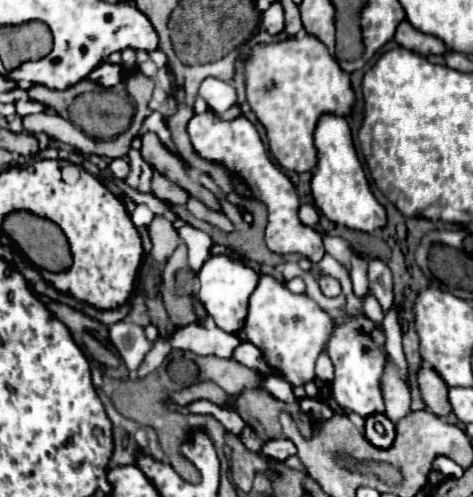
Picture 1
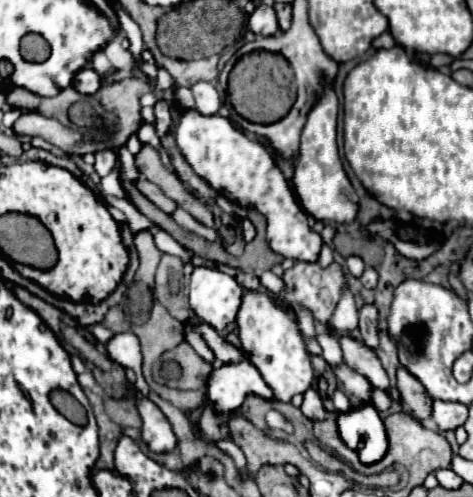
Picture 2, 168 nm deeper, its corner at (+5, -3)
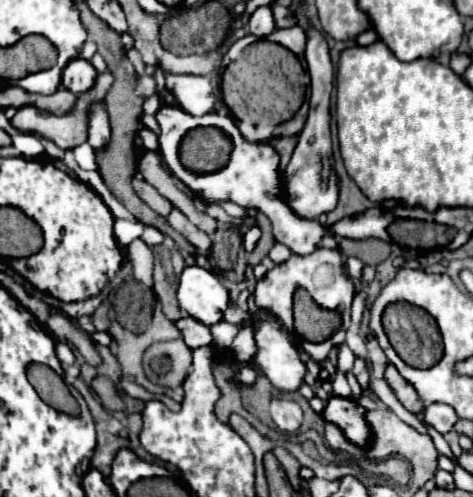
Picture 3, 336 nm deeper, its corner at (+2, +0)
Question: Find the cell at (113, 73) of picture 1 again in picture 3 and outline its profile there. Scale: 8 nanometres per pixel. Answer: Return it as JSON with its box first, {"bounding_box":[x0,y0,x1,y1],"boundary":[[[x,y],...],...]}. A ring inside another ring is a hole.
{"bounding_box":[62,57,98,95],"boundary":[[[76,57],[62,71],[62,87],[80,95],[92,87],[92,83],[96,81],[96,75],[98,73],[90,61]]]}

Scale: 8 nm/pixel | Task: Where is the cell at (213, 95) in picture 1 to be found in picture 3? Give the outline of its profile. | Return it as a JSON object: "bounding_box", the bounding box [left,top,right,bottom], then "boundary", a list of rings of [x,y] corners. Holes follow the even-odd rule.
{"bounding_box":[166,75,214,115],"boundary":[[[166,75],[166,87],[178,107],[190,115],[206,115],[214,109],[214,89],[204,75]]]}

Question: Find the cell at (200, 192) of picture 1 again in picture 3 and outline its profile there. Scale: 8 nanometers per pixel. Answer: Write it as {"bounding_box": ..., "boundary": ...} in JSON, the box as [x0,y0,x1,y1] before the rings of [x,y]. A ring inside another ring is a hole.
{"bounding_box":[138,151,216,237],"boundary":[[[148,151],[148,153],[140,159],[138,171],[142,173],[142,177],[144,177],[148,183],[152,183],[152,185],[160,191],[160,195],[164,195],[176,209],[180,209],[198,229],[206,231],[210,237],[214,235],[214,231],[216,231],[216,221],[214,221],[212,217],[208,217],[206,213],[200,213],[200,211],[194,207],[194,201],[192,201],[188,195],[184,195],[184,193],[176,187],[172,173],[164,167],[164,163],[162,163],[162,159],[160,159],[158,153]]]}

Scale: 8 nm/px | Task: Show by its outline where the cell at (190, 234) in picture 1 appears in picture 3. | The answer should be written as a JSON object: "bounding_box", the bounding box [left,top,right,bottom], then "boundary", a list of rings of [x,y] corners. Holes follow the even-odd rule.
{"bounding_box":[140,227,162,245],"boundary":[[[146,227],[144,229],[144,233],[140,235],[140,239],[146,243],[146,245],[160,245],[162,243],[162,233],[158,231],[158,229],[154,229],[154,227]]]}

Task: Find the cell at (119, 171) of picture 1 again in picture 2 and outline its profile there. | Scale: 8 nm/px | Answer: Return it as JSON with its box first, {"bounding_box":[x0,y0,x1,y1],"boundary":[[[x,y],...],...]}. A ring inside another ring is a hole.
{"bounding_box":[95,150,117,178],"boundary":[[[103,150],[95,154],[95,170],[101,178],[105,178],[117,164],[117,154],[113,150]]]}

